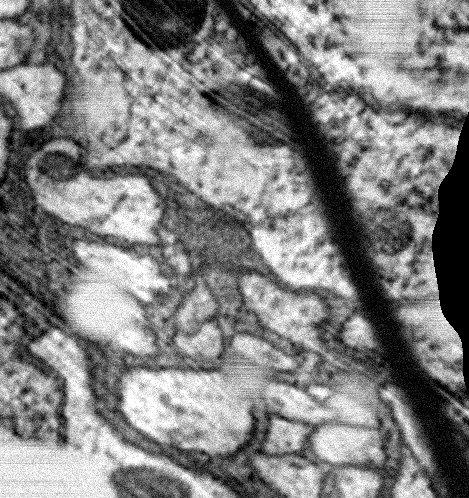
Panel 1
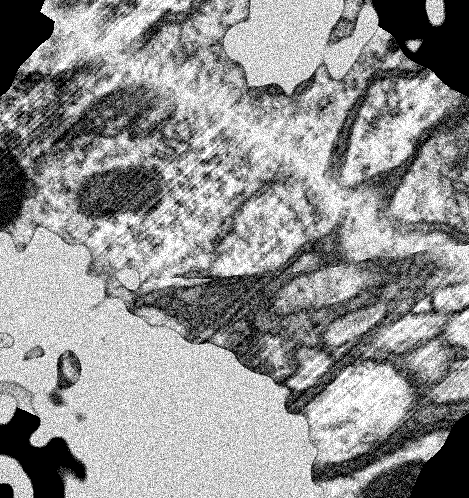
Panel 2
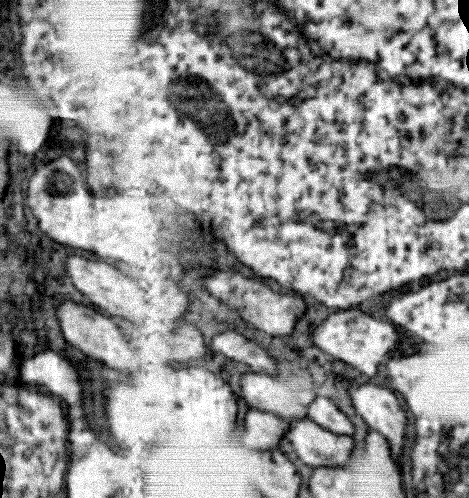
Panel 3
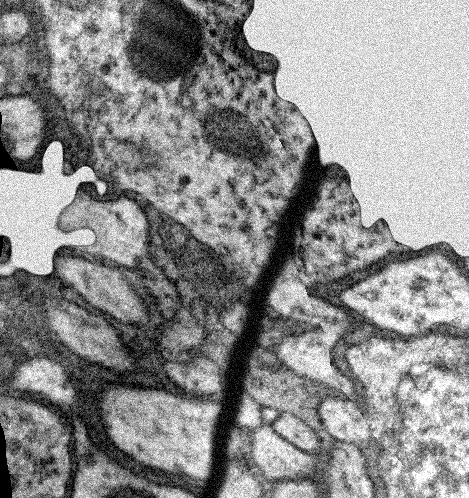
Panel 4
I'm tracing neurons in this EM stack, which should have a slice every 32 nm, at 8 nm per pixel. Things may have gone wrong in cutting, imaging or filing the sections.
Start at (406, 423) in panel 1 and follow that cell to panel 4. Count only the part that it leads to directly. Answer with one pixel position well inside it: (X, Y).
(343, 419)

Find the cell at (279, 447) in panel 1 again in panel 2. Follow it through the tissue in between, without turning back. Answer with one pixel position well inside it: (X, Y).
(430, 360)

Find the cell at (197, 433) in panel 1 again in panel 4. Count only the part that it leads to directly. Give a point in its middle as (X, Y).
(162, 430)

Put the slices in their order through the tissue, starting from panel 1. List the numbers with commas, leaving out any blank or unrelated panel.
1, 2, 3, 4

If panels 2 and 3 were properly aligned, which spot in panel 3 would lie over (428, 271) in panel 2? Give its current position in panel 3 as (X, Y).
(334, 379)

